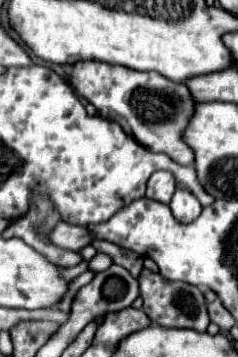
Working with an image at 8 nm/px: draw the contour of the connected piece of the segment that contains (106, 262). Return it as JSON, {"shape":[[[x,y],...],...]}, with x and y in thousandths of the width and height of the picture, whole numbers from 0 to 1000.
{"shape":[[[403,709],[378,731],[370,731],[370,759],[387,765],[420,765],[437,754],[454,754],[471,742],[471,725],[445,709]]]}

